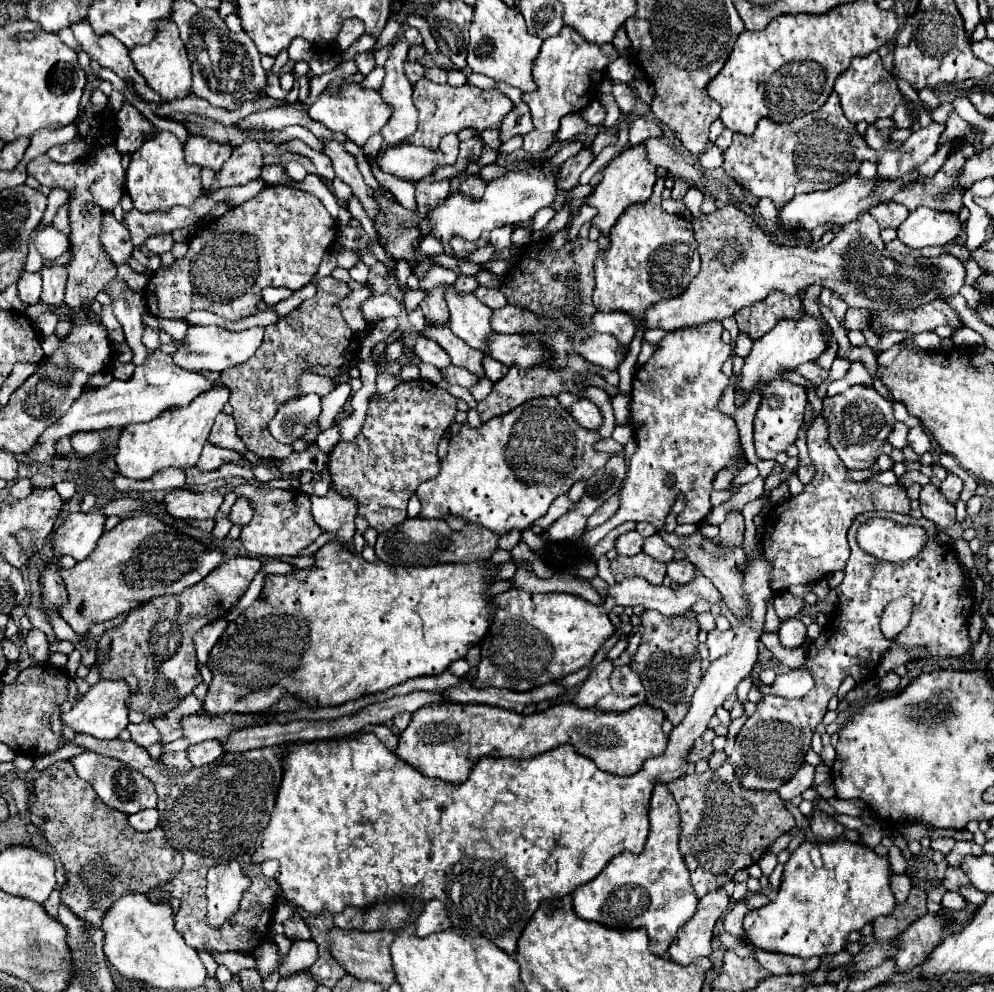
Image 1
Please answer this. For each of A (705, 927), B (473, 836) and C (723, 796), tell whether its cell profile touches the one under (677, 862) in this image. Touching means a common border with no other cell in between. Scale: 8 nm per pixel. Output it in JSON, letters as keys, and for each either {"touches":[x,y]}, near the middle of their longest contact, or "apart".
{"A":{"touches":[681,926]},"B":{"touches":[628,851]},"C":{"touches":[679,840]}}

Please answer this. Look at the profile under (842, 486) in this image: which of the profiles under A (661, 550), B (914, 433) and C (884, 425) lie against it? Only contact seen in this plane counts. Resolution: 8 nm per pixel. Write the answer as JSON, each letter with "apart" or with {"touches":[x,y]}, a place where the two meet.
{"A":"apart","B":"apart","C":{"touches":[831,443]}}

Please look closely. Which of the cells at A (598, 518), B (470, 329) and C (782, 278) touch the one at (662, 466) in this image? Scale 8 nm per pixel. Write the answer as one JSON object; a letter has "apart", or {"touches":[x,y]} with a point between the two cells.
{"A":{"touches":[611,516]},"B":"apart","C":{"touches":[694,325]}}

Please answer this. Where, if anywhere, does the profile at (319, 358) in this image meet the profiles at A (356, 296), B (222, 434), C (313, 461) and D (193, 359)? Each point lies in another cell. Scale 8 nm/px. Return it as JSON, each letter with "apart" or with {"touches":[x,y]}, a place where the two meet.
{"A":{"touches":[343,316]},"B":{"touches":[237,433]},"C":{"touches":[276,457]},"D":{"touches":[250,357]}}

